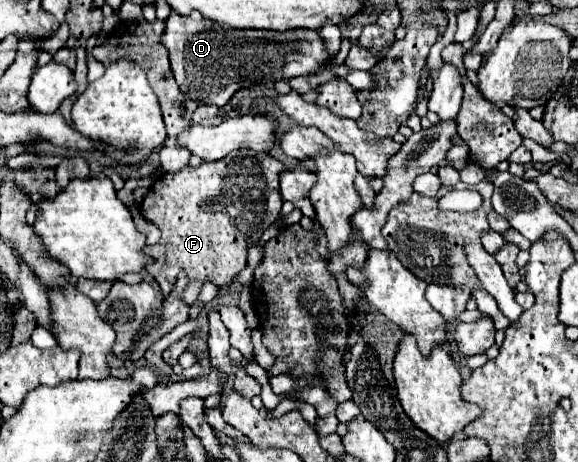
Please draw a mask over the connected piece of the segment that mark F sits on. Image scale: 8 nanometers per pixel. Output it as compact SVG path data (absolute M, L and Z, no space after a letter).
M234 151L220 161L202 163L198 169L186 167L182 169L182 173L164 173L160 179L156 179L156 183L152 185L152 189L140 205L140 213L146 221L154 223L162 231L160 241L152 247L146 247L146 255L154 257L154 263L148 265L146 271L158 281L164 297L168 297L168 293L172 291L178 271L182 269L190 277L190 283L184 291L184 301L188 305L192 305L198 299L200 289L206 281L224 287L230 281L234 281L240 271L244 271L248 247L258 243L262 233L280 217L282 197L278 181L280 173L284 171L284 163L274 159L270 153Z

